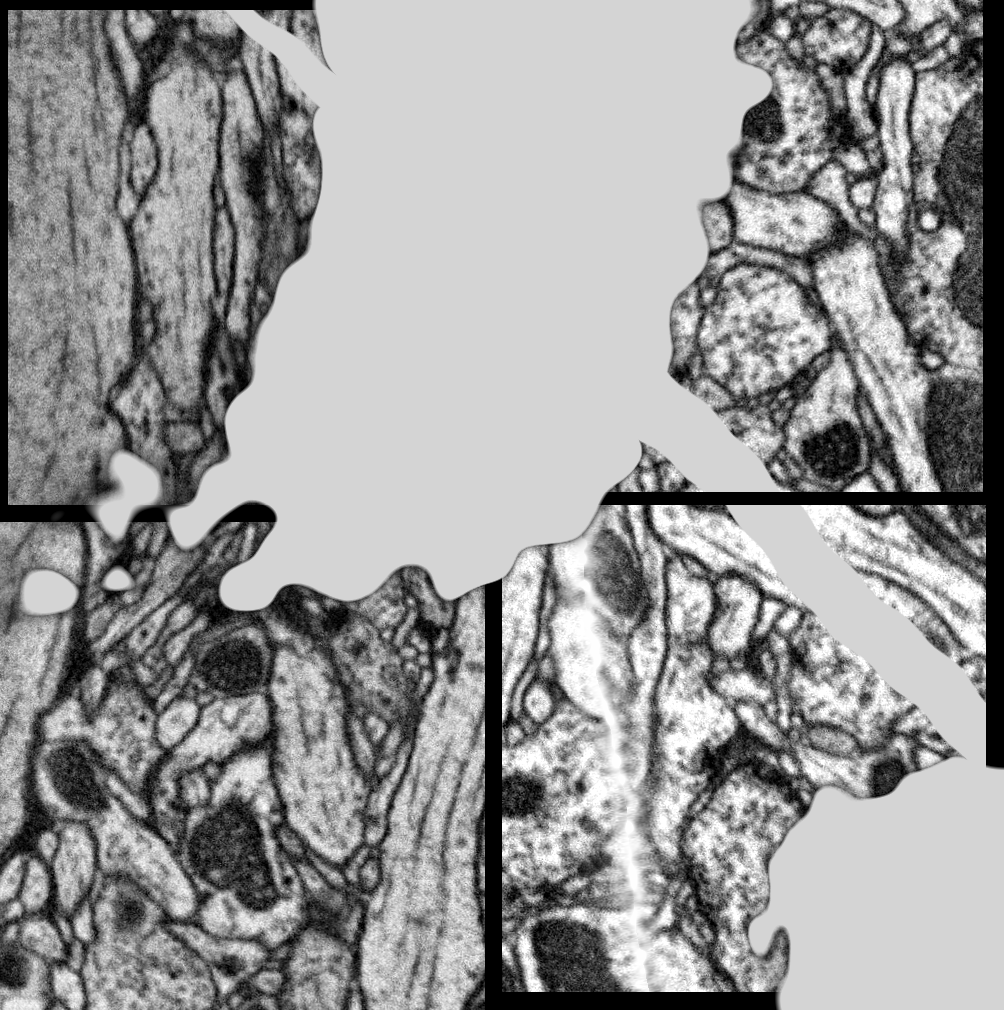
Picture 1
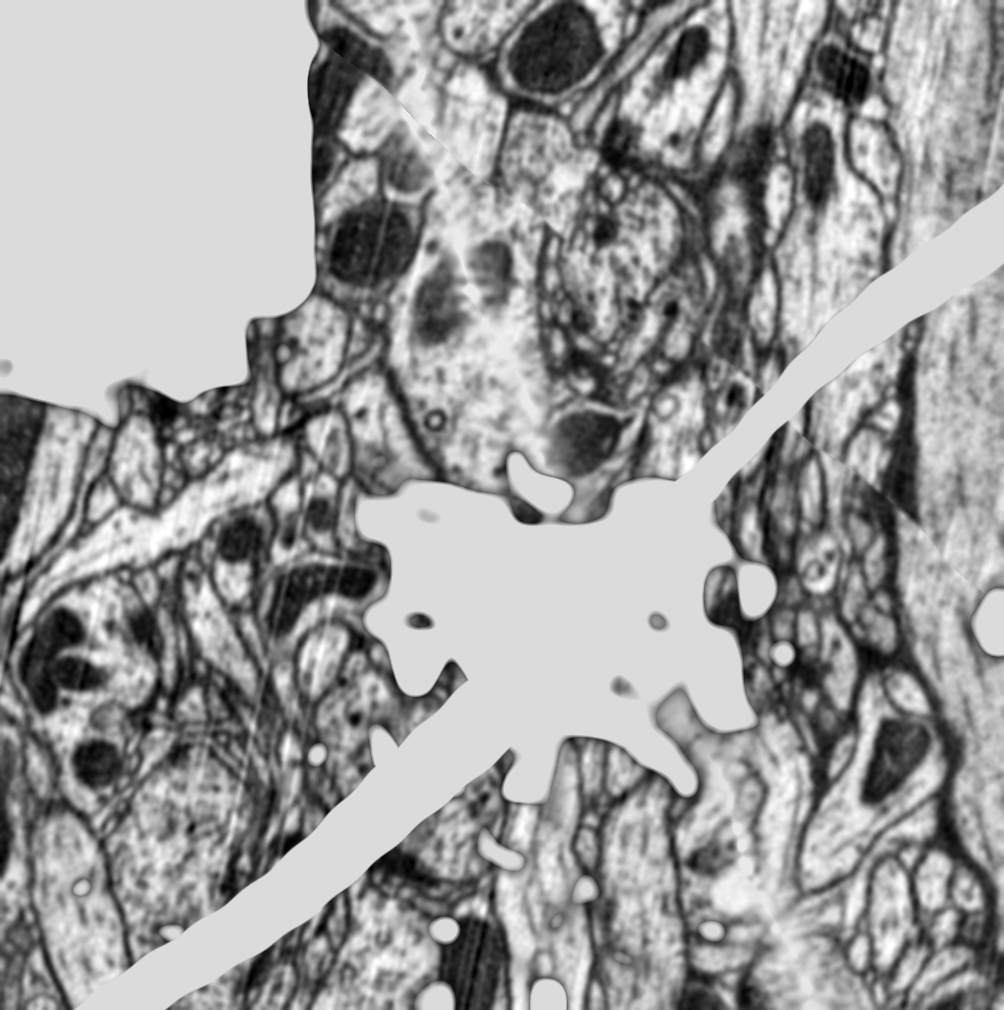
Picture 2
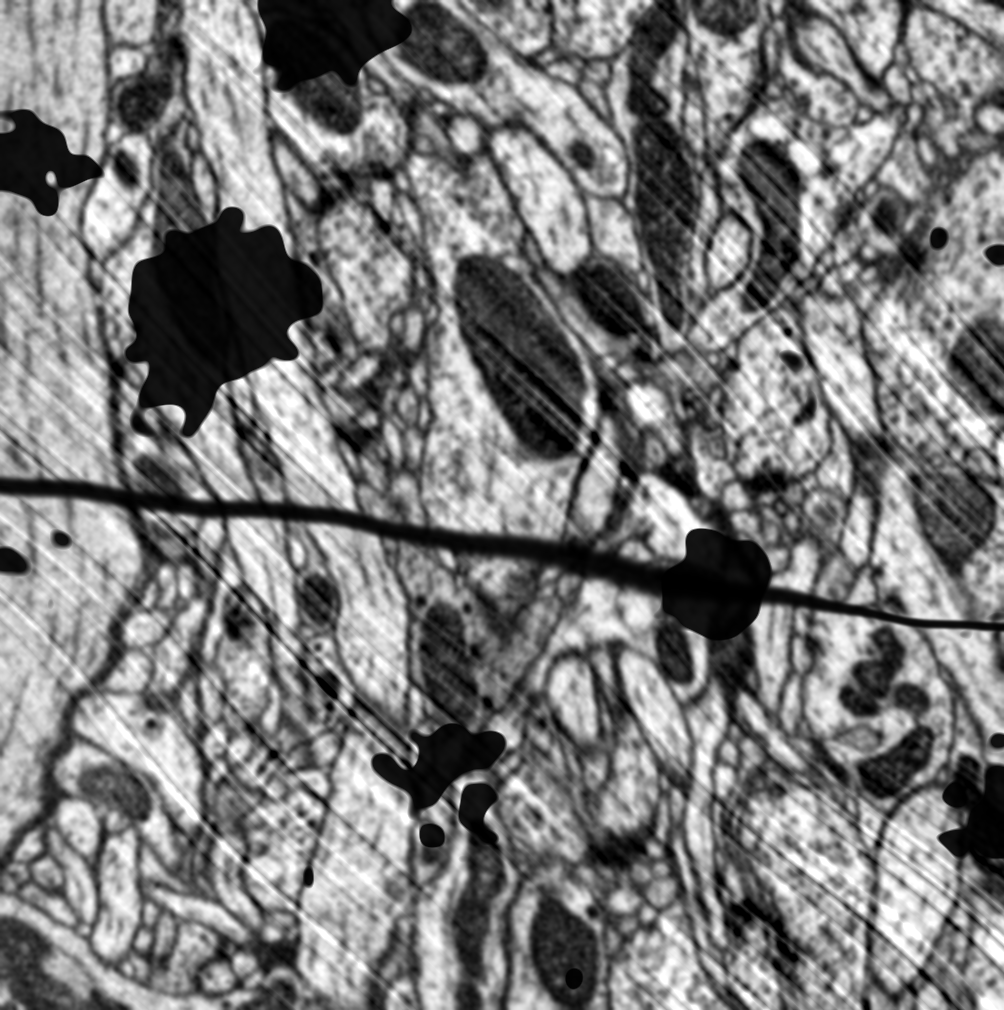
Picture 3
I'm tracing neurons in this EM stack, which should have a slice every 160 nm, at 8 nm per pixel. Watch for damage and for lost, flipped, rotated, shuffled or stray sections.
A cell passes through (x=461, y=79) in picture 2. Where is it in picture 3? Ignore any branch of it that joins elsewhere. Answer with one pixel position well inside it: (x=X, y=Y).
(x=549, y=202)

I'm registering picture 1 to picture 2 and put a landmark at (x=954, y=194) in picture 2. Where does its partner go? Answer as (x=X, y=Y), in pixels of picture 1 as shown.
(x=64, y=211)

